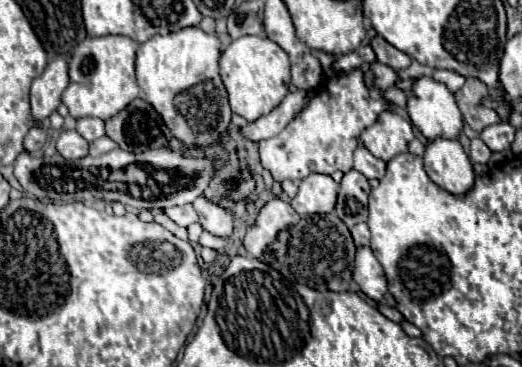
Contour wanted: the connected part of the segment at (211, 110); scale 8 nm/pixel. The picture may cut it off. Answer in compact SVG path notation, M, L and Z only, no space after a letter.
M188 26L166 36L152 36L138 48L136 78L146 100L166 120L170 132L186 146L202 146L220 138L230 124L226 88L218 74L220 40L198 26Z

